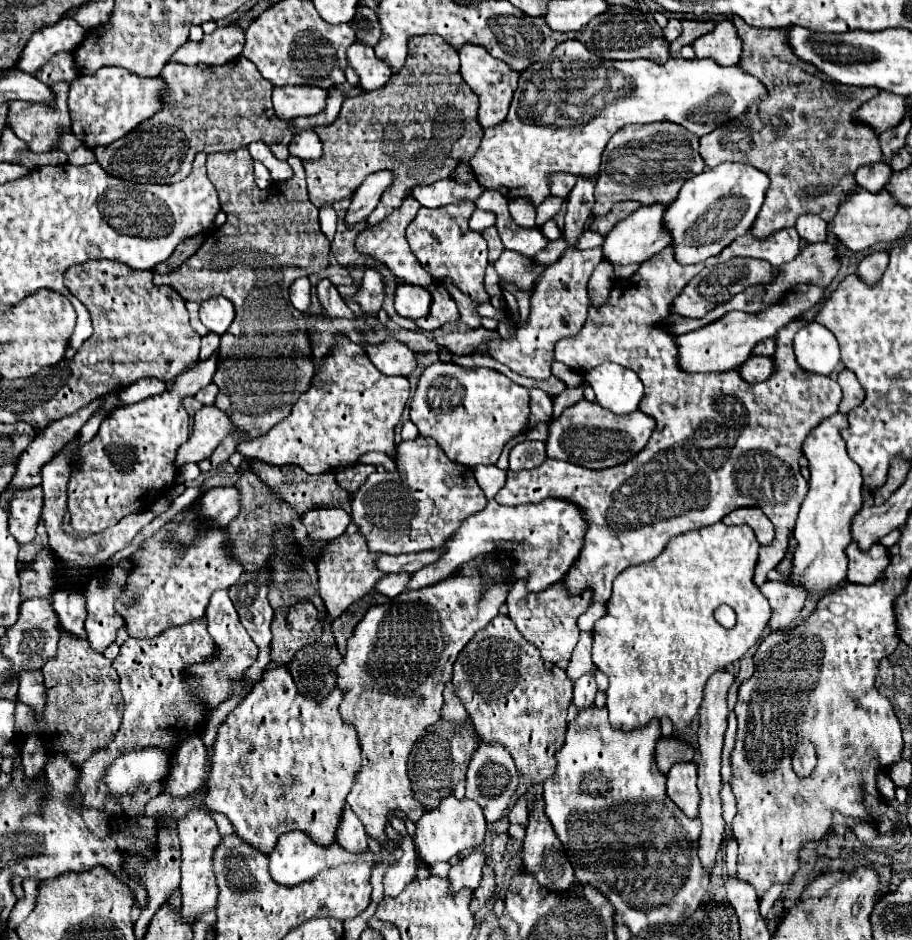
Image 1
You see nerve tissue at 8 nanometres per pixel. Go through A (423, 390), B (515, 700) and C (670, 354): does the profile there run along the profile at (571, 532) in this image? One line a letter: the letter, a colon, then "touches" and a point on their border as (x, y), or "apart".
A: touches (484, 464)
B: apart
C: touches (540, 502)

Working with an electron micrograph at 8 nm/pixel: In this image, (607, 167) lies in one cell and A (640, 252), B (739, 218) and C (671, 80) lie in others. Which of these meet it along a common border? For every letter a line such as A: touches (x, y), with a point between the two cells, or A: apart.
A: touches (653, 203)
B: touches (685, 183)
C: touches (643, 123)

